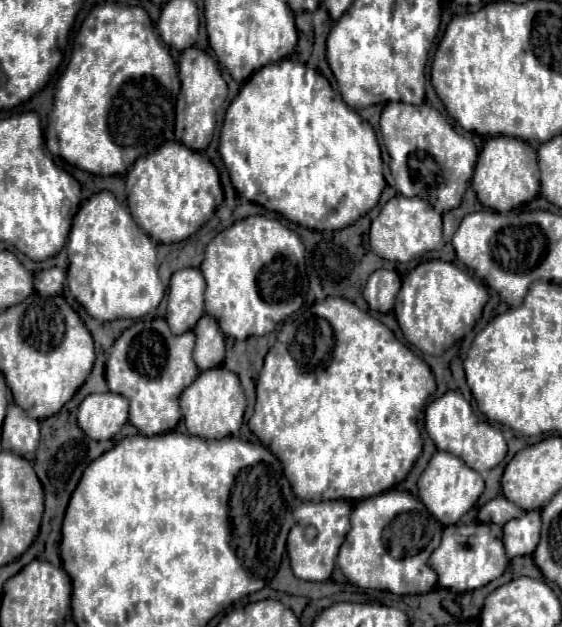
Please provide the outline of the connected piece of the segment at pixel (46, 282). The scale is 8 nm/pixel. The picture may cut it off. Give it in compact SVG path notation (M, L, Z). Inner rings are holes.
M53 266L35 274L35 291L41 296L57 296L63 292L65 270Z

